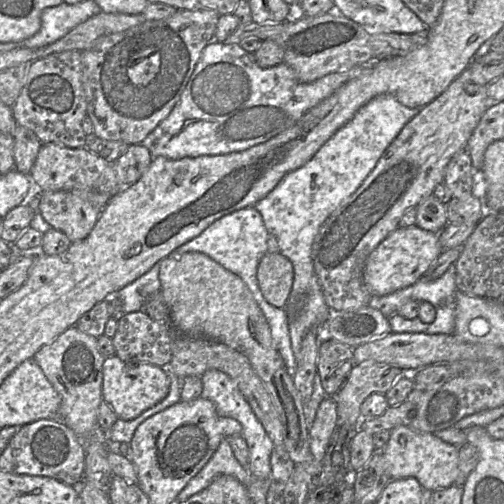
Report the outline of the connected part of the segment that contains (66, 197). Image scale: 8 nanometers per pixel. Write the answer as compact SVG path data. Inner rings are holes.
M43 191L39 199L39 211L44 220L63 232L71 243L90 234L102 210L88 201L86 191Z

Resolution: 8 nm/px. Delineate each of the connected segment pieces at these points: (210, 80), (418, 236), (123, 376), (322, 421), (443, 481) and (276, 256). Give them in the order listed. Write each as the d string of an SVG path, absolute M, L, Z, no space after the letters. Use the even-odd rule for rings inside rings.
M213 40L203 49L185 89L169 115L139 144L145 146L153 157L164 156L169 159L223 155L246 150L292 127L308 110L331 96L348 81L362 75L368 66L359 65L303 83L284 62L262 68L256 63L254 54L245 51L240 44L224 44Z
M416 225L397 228L391 232L368 256L364 266L364 282L371 295L383 296L408 287L417 282L438 258L440 247L438 234L419 228Z
M115 354L102 365L102 399L110 405L117 418L132 420L162 401L170 389L170 374L166 368L147 362L124 362Z
M332 396L325 398L316 413L314 423L309 429L310 450L316 462L321 462L336 428L337 405Z
M397 426L390 431L390 438L382 453L389 464L390 480L414 477L423 489L434 492L454 485L458 475L458 448L442 441L435 434Z
M267 252L260 260L257 269L259 288L268 303L284 308L292 289L293 265L280 252Z

